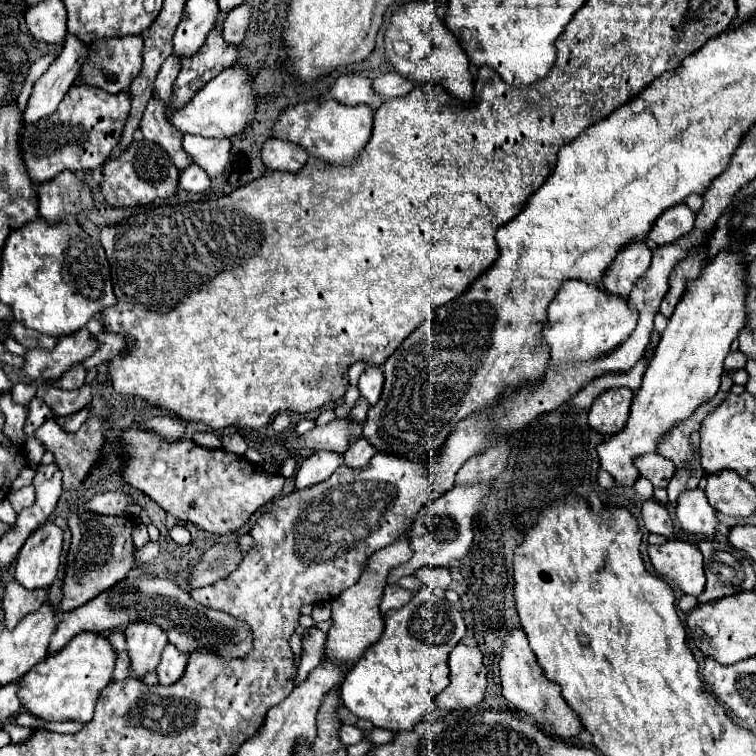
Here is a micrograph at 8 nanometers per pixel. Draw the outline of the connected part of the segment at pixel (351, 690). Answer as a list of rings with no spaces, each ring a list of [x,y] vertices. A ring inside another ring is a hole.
[[[421,587],[405,607],[385,613],[381,639],[373,643],[345,675],[341,685],[343,705],[375,727],[395,733],[411,731],[435,709],[435,697],[449,685],[447,657],[463,637],[463,617],[459,609],[445,599],[445,591]]]

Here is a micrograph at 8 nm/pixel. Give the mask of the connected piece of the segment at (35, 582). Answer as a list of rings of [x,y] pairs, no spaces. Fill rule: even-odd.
[[[53,523],[33,531],[15,561],[15,581],[27,589],[47,589],[57,577],[63,533]],[[53,527],[53,529],[45,529]]]

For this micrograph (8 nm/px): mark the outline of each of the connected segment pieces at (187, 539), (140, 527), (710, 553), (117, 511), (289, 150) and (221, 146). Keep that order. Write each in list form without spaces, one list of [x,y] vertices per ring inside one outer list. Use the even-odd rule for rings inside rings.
[[[175,525],[175,527],[171,527],[171,529],[169,529],[169,537],[171,537],[175,543],[179,543],[179,545],[187,545],[187,543],[191,543],[191,533],[189,533],[183,525]]]
[[[137,523],[133,529],[133,543],[135,547],[143,547],[145,543],[149,543],[149,535],[147,535],[147,527],[145,523]]]
[[[699,541],[699,551],[705,559],[707,585],[697,597],[699,603],[709,603],[733,593],[751,591],[755,585],[755,571],[749,555],[735,549],[727,541]]]
[[[107,491],[107,493],[99,493],[93,499],[89,499],[85,503],[85,511],[89,509],[91,513],[97,513],[97,515],[123,515],[123,511],[129,503],[133,503],[133,501],[127,493]]]
[[[267,139],[261,147],[261,161],[271,171],[297,173],[307,163],[307,157],[309,155],[301,147],[281,139]]]
[[[185,135],[183,149],[213,179],[227,169],[231,141],[229,139],[207,139],[207,137],[197,137],[197,135]]]

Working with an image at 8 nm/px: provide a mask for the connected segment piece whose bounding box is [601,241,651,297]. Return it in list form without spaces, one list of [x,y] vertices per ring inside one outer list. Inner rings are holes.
[[[645,241],[629,243],[629,247],[621,247],[621,253],[617,253],[617,259],[609,265],[605,271],[601,285],[617,295],[629,295],[633,289],[633,283],[649,269],[651,263],[651,249]]]

